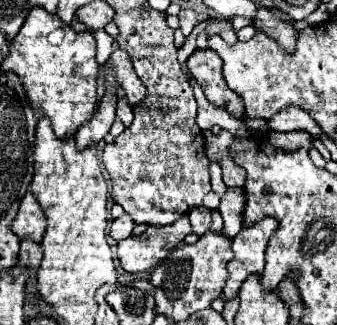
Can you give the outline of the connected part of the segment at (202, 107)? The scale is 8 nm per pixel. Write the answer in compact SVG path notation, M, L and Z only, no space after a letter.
M192 82L192 88L194 88L196 102L198 102L198 126L202 130L210 130L212 126L220 126L220 128L232 132L236 138L250 138L250 130L244 120L238 120L230 112L212 106L196 82Z

